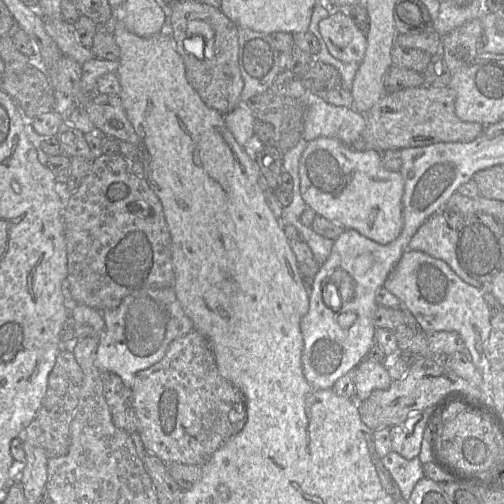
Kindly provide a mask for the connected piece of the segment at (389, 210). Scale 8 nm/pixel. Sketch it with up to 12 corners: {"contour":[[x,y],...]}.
{"contour":[[308,142],[309,208],[385,245],[403,228],[404,180],[381,152]]}

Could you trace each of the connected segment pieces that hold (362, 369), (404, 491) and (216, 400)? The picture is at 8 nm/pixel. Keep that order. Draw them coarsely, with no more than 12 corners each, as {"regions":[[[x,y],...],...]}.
{"regions":[[[365,358],[356,367],[355,399],[366,400],[392,381],[384,364]],[[390,452],[381,461],[408,500],[424,477],[419,457]],[[196,330],[131,389],[141,441],[204,465],[246,421]]]}

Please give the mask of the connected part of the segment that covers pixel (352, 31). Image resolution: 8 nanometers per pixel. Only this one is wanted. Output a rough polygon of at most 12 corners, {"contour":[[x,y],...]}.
{"contour":[[342,12],[318,24],[329,53],[360,63],[366,35]]}

